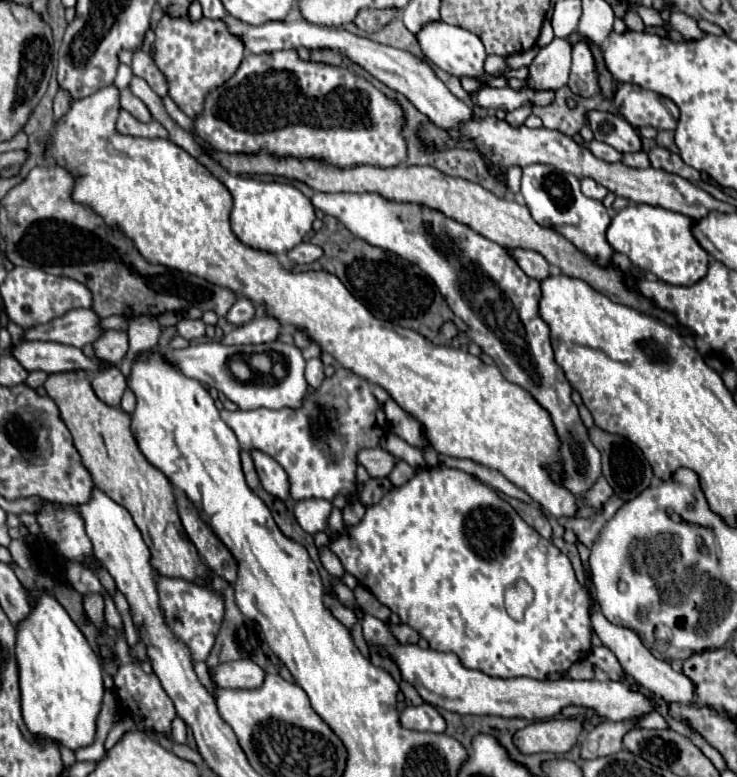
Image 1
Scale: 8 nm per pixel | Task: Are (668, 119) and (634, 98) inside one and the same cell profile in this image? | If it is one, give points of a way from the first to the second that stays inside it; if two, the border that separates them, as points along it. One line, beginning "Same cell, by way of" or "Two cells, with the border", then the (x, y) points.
Same cell, by way of (652, 102)

